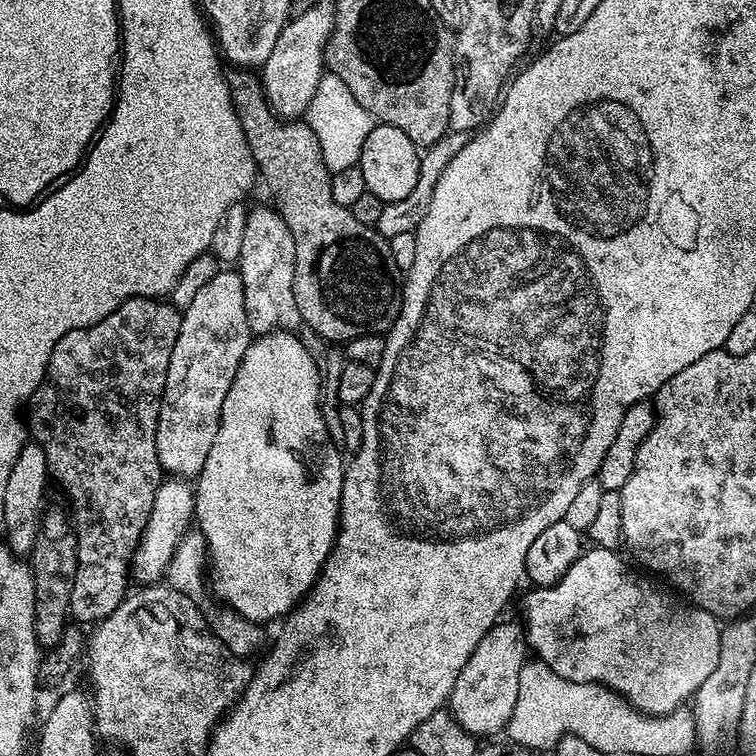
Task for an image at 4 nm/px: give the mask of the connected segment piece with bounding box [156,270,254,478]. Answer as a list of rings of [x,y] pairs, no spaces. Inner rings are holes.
[[[220,270],[191,296],[192,301],[180,318],[178,342],[174,342],[174,354],[170,354],[160,416],[156,420],[160,466],[172,478],[199,476],[218,435],[222,402],[226,402],[230,382],[234,382],[240,360],[254,339],[248,328],[244,283],[239,271]]]

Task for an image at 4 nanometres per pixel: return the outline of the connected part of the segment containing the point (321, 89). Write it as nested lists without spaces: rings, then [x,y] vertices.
[[[331,74],[324,75],[318,82],[314,98],[308,103],[306,122],[312,127],[322,146],[324,161],[331,173],[357,167],[362,146],[374,127],[374,118],[360,105],[358,98],[350,94],[342,78]]]

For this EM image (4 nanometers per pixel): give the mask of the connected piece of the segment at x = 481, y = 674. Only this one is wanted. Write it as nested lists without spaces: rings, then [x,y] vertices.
[[[497,623],[484,635],[482,642],[474,646],[474,654],[470,654],[466,666],[462,666],[450,697],[452,715],[474,738],[503,733],[514,712],[519,672],[526,663],[526,632],[519,623],[504,623]]]

